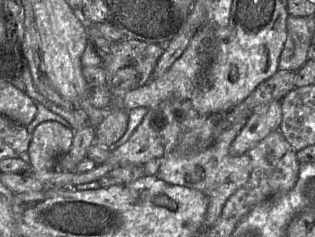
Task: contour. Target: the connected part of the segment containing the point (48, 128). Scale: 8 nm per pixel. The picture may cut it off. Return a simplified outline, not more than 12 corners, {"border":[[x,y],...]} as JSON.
{"border":[[46,121],[32,133],[33,171],[53,170],[73,144],[74,130]]}

